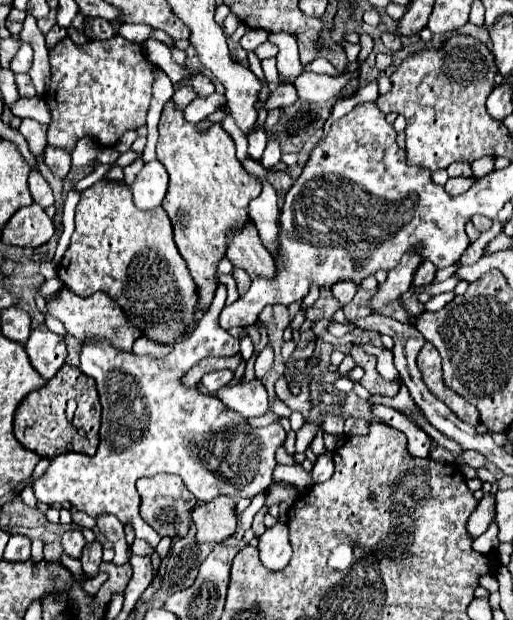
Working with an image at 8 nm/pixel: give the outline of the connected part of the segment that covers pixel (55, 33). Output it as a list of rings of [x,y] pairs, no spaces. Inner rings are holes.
[[[54,25],[54,27],[46,33],[46,47],[48,47],[48,51],[50,51],[56,43],[62,41],[64,37],[66,37],[66,29],[62,29],[62,27]]]

